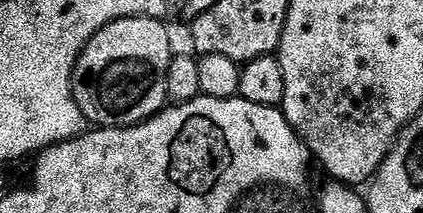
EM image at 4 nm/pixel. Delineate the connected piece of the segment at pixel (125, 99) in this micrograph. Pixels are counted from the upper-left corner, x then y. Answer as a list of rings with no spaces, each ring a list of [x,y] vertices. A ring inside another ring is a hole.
[[[153,16],[121,18],[106,24],[85,45],[75,63],[71,85],[73,98],[88,125],[97,128],[132,128],[168,107],[165,82],[169,78],[169,62],[173,49],[171,36],[163,23],[162,19]]]

